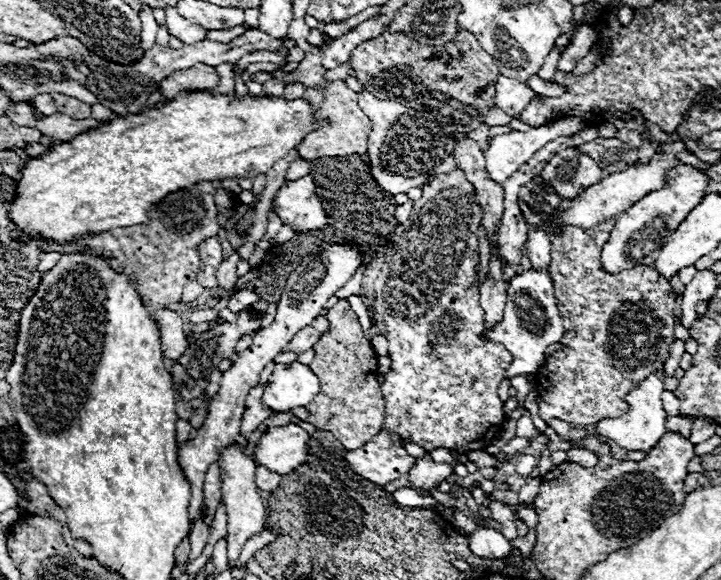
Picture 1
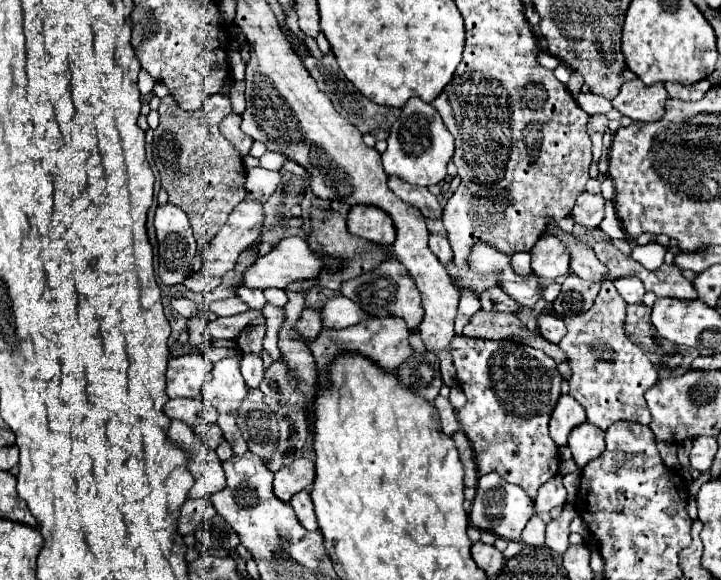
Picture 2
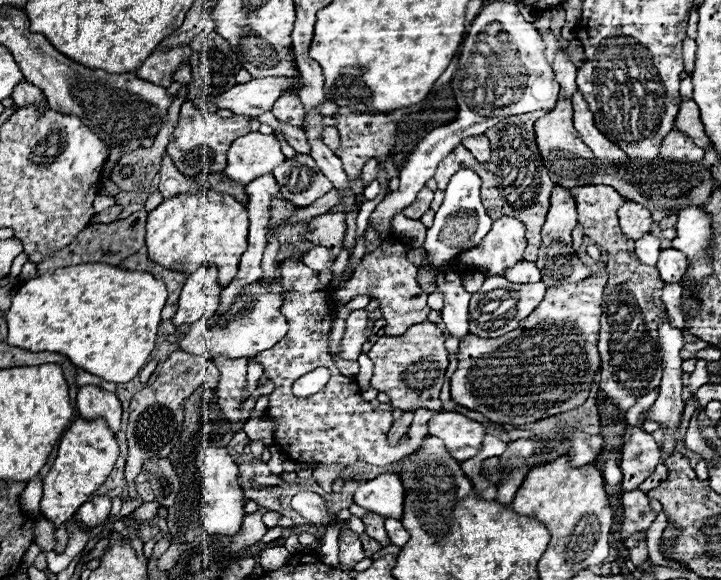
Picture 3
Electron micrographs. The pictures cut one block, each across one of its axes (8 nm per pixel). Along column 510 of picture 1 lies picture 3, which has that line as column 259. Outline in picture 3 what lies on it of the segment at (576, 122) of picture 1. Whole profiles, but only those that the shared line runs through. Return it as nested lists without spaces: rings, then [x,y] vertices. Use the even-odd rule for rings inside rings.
[[[250,132],[242,138],[236,138],[228,150],[226,174],[242,184],[252,182],[254,178],[268,174],[274,166],[280,166],[286,156],[280,152],[280,142],[270,134]]]

